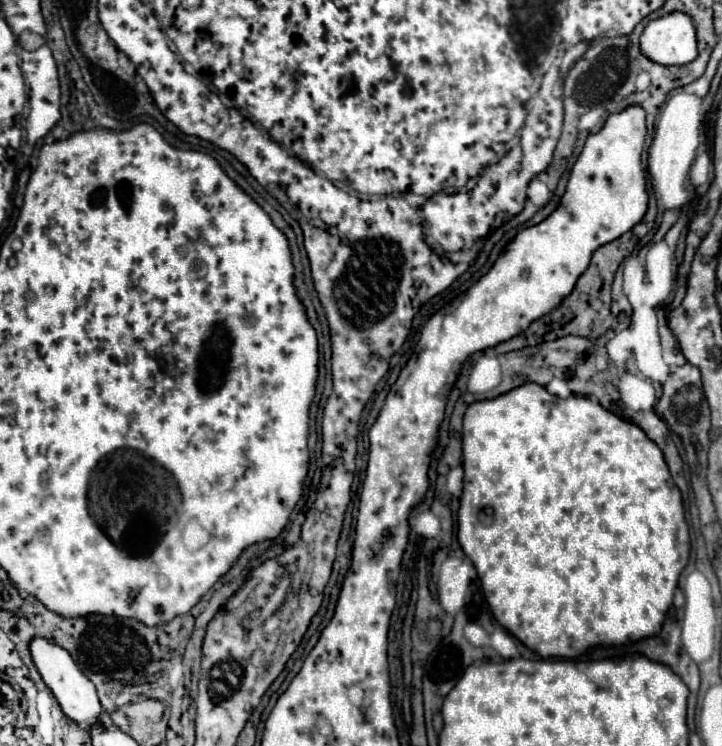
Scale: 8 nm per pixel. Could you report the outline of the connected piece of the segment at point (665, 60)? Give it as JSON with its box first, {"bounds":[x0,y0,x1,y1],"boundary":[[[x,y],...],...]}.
{"bounds":[641,11,697,65],"boundary":[[[683,11],[649,21],[641,35],[641,51],[661,65],[685,65],[697,57],[695,21]]]}

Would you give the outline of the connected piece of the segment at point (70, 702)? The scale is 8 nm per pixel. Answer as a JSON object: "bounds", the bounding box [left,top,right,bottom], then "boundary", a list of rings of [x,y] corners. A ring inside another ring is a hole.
{"bounds":[29,637,103,729],"boundary":[[[33,637],[29,643],[29,651],[33,657],[33,663],[39,671],[39,675],[43,677],[45,685],[53,691],[53,695],[57,697],[61,709],[65,711],[67,717],[71,717],[73,721],[77,721],[79,725],[83,725],[85,729],[89,729],[91,723],[97,721],[97,717],[103,713],[103,707],[99,703],[97,697],[97,689],[91,683],[91,679],[79,669],[79,665],[75,665],[75,659],[71,657],[71,653],[67,653],[67,649],[63,649],[61,645],[47,641],[45,637]]]}

